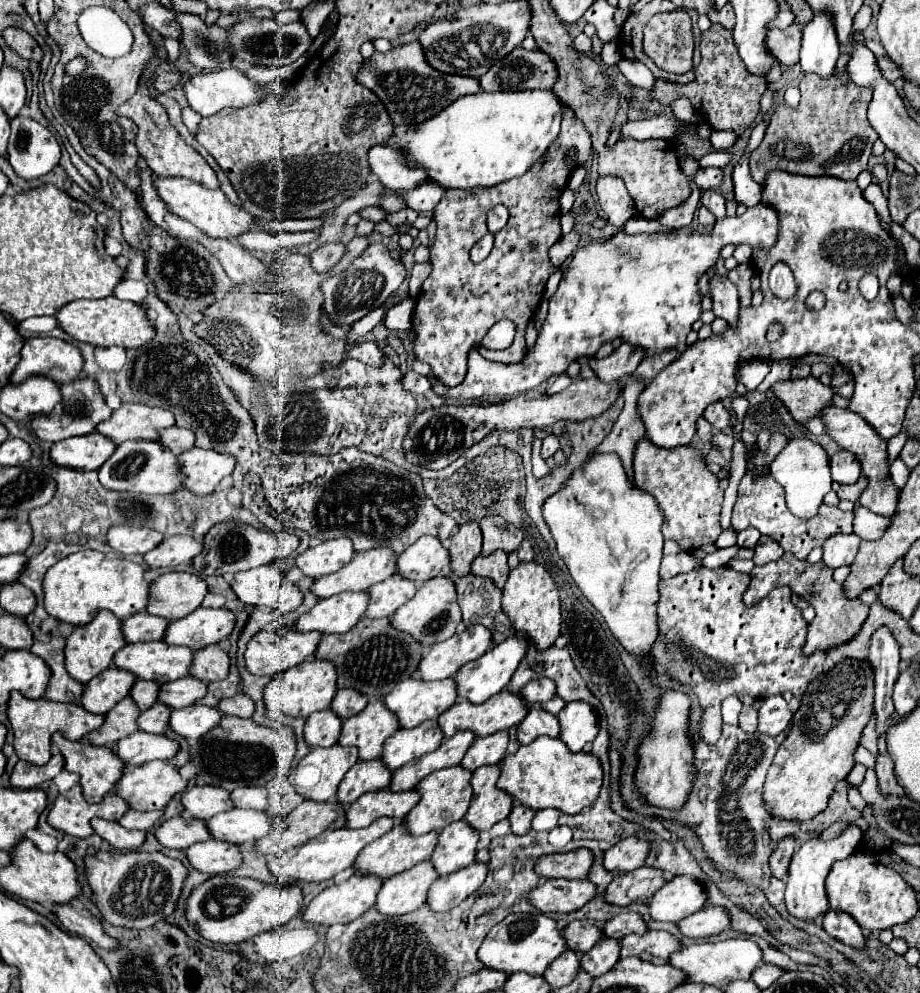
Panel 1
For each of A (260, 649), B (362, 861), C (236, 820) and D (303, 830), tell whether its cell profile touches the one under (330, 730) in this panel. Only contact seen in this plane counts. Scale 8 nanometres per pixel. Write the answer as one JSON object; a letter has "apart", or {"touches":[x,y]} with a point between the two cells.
{"A":"apart","B":"apart","C":"apart","D":"apart"}

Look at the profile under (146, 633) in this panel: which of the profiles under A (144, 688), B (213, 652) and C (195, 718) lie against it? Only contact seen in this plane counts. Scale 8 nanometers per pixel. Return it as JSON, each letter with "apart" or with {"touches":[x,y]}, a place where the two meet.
{"A":"apart","B":"apart","C":"apart"}

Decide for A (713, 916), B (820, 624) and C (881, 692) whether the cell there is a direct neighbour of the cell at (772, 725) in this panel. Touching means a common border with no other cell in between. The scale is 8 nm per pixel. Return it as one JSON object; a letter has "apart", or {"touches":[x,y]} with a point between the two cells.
{"A":"apart","B":"apart","C":"apart"}

